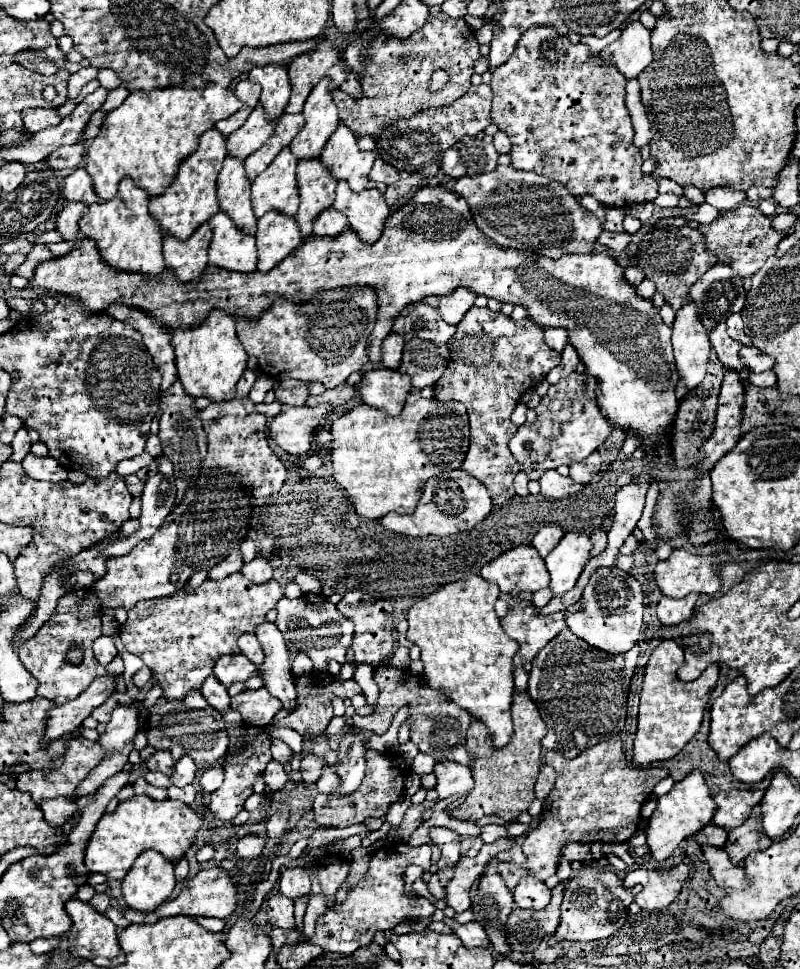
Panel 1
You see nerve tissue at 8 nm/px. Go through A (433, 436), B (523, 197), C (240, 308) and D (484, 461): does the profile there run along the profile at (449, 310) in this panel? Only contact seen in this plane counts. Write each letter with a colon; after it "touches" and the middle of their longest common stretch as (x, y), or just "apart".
A: apart
B: apart
C: touches (456, 288)
D: touches (464, 314)

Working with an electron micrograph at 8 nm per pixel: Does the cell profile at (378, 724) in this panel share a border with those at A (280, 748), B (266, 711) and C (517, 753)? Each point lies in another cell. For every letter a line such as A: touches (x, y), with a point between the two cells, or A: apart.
A: apart
B: apart
C: touches (466, 746)

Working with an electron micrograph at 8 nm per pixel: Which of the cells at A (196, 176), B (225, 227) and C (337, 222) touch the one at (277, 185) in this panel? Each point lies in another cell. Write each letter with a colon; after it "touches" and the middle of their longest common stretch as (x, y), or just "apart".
A: apart
B: apart
C: apart

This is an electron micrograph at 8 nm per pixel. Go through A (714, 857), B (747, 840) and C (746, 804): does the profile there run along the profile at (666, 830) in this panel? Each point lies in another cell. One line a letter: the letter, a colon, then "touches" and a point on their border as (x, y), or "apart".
A: apart
B: apart
C: touches (714, 808)

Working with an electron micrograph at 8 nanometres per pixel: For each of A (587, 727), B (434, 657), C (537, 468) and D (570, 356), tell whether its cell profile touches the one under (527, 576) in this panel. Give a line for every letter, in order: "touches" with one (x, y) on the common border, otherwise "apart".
A: apart
B: touches (490, 582)
C: apart
D: apart

